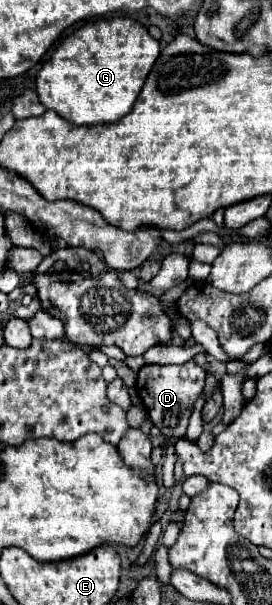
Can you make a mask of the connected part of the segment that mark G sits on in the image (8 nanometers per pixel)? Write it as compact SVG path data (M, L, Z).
M102 17L88 21L82 27L74 29L50 55L36 75L36 93L40 103L46 109L56 111L62 119L76 125L94 125L94 123L114 123L126 113L130 113L146 75L150 73L154 61L160 55L160 45L150 37L148 29L130 17Z

